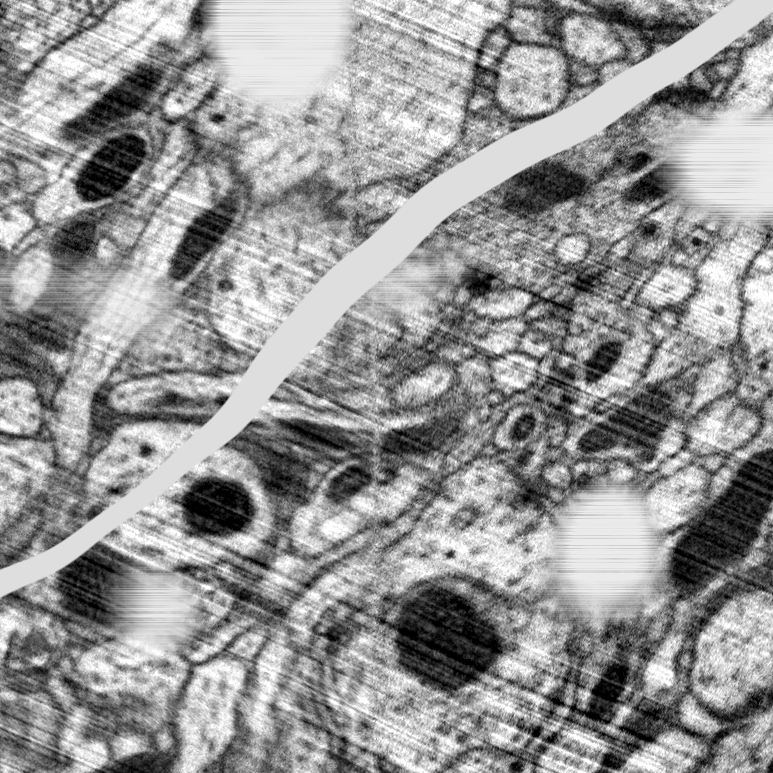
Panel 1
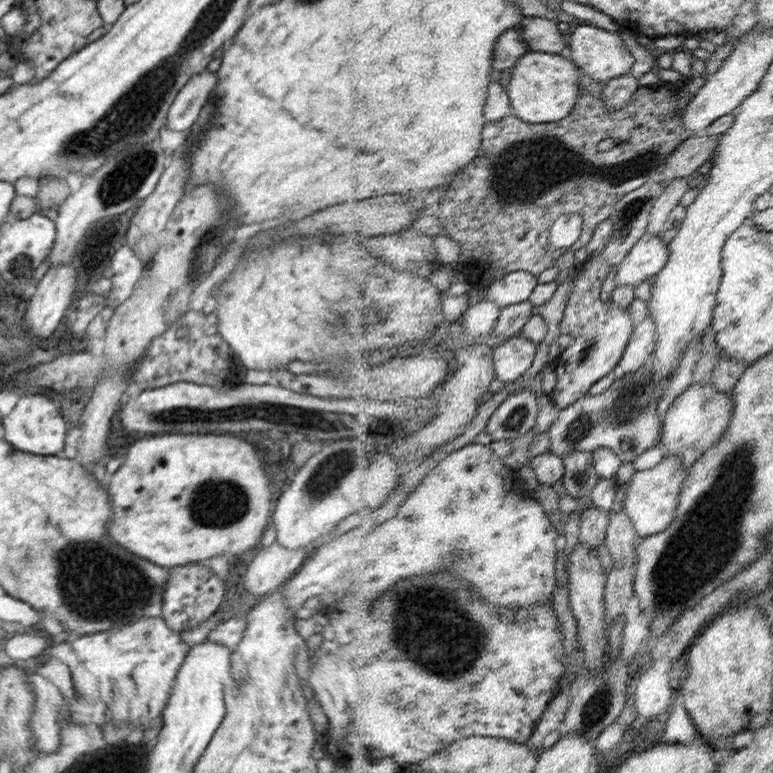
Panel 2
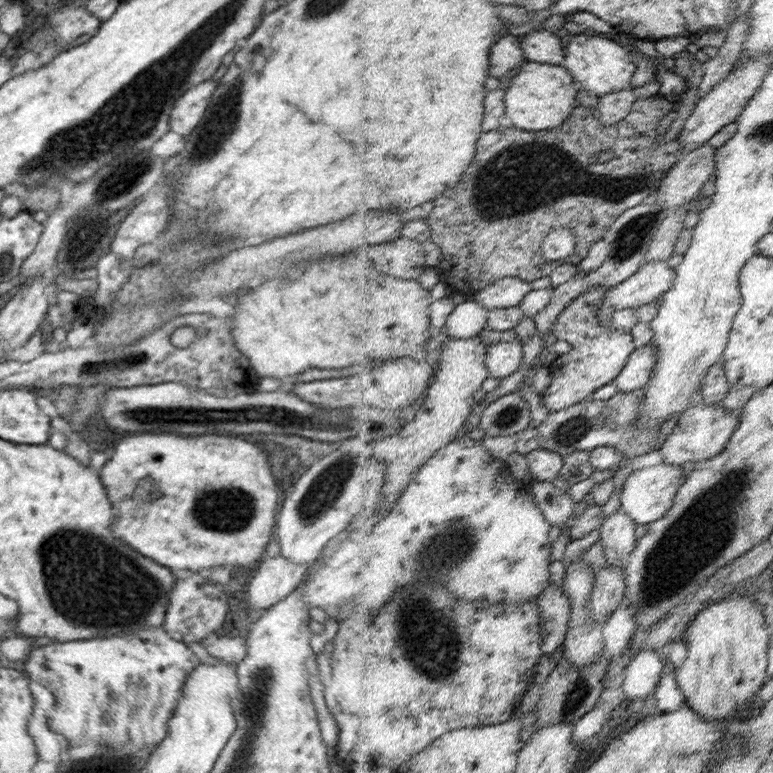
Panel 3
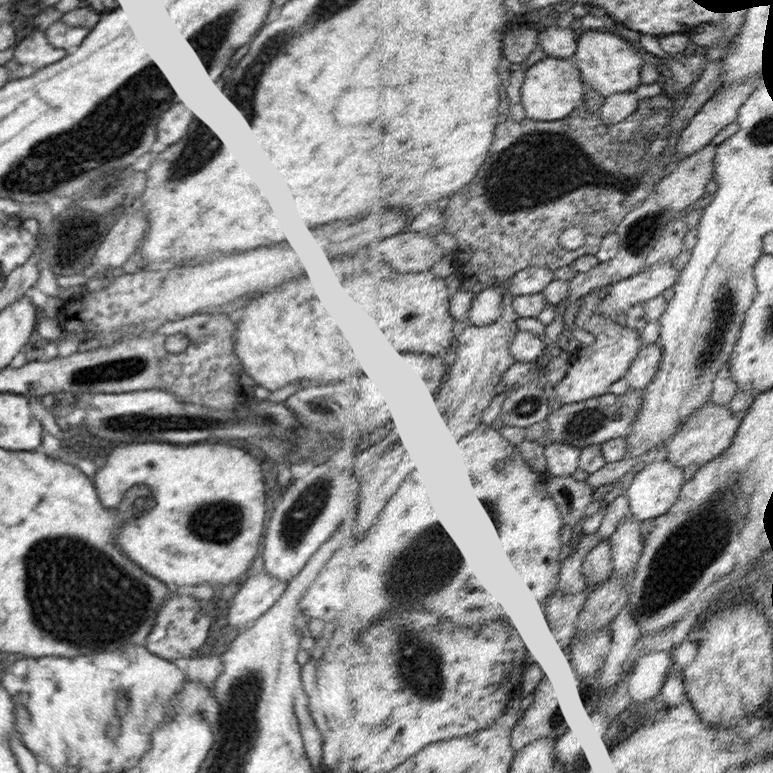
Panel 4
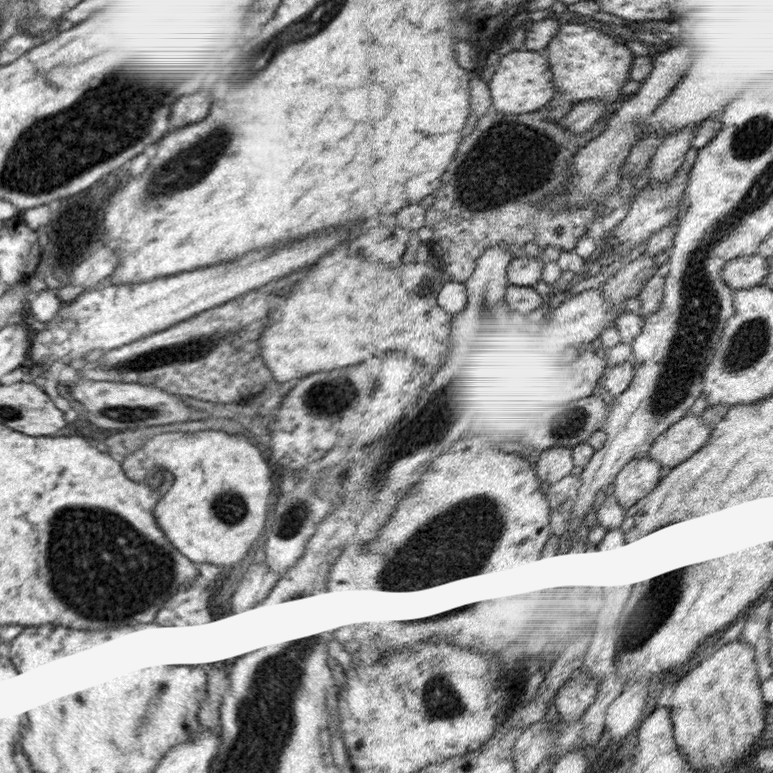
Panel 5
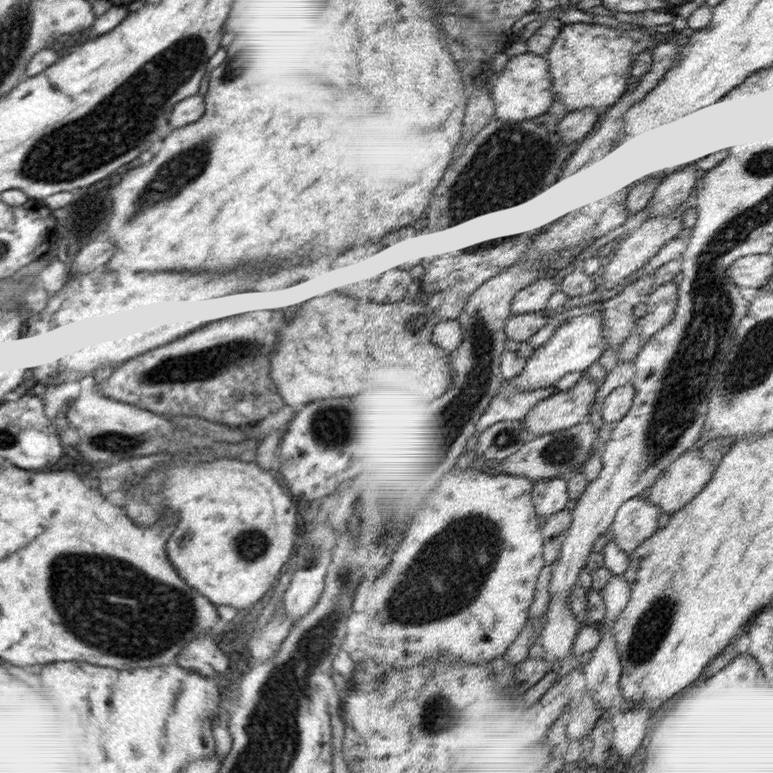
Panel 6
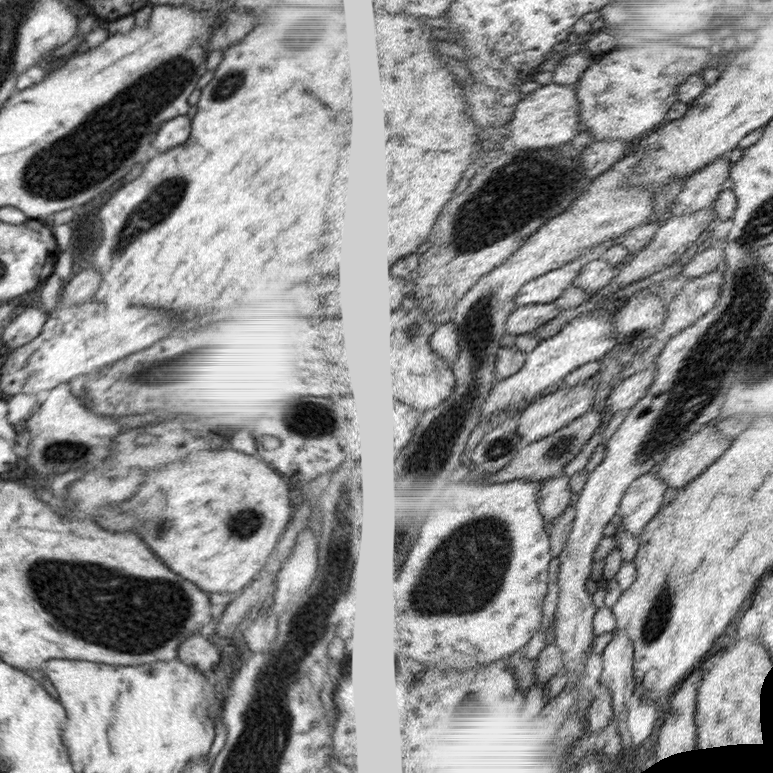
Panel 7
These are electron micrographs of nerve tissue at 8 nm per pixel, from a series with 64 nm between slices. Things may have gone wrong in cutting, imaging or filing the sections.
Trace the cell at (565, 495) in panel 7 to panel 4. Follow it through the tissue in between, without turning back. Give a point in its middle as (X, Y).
(563, 460)

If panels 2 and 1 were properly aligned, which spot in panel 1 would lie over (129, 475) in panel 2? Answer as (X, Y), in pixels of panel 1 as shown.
(113, 460)

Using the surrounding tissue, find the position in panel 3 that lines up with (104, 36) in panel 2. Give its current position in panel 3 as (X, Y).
(98, 33)

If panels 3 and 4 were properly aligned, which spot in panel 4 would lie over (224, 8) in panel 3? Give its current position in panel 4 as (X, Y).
(238, 0)

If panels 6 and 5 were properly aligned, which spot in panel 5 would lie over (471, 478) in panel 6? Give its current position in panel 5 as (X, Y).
(479, 456)

